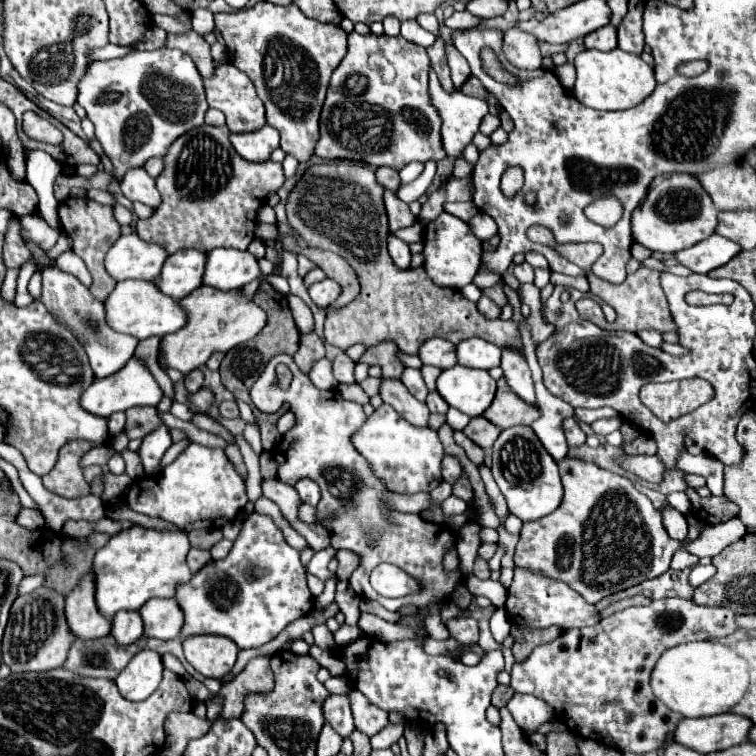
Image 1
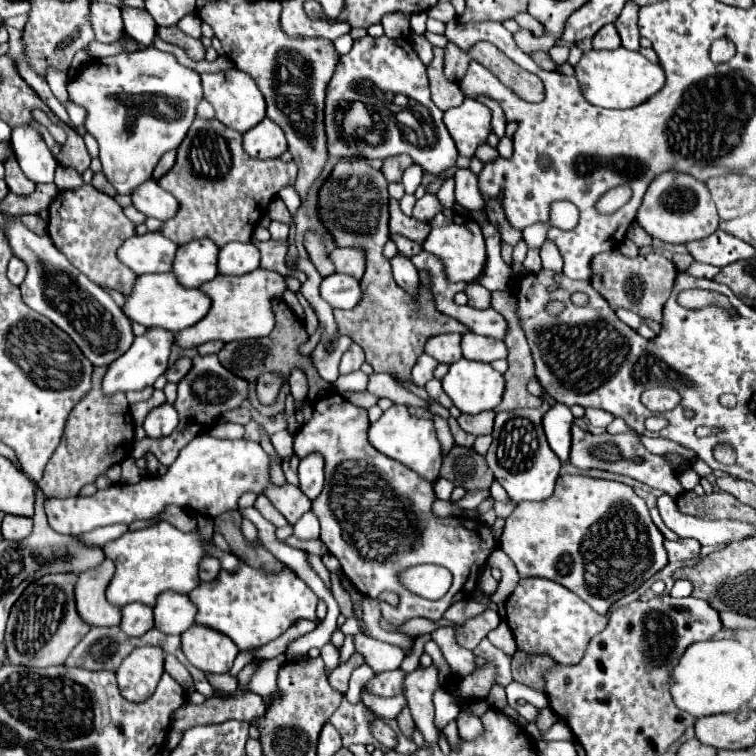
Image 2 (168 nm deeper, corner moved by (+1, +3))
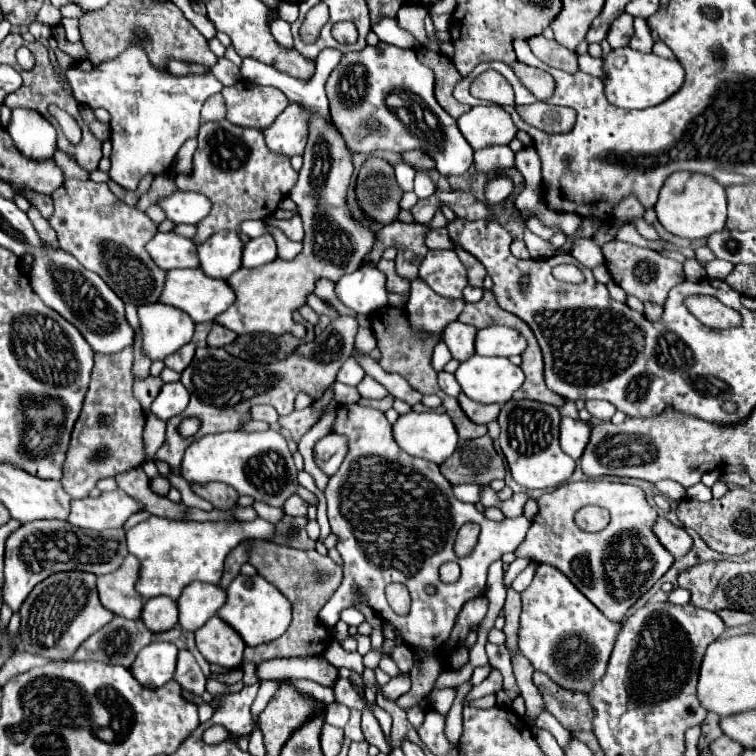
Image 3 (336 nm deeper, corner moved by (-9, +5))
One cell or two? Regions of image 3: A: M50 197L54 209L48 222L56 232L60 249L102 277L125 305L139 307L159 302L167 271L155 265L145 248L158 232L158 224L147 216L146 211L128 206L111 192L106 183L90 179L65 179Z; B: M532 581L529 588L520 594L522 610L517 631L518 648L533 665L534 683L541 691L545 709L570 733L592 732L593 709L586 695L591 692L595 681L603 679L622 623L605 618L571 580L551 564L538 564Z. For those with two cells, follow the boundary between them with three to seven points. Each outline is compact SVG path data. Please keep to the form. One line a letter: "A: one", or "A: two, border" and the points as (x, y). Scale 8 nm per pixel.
A: one
B: two, border (534, 671), (542, 671), (561, 687), (586, 694)

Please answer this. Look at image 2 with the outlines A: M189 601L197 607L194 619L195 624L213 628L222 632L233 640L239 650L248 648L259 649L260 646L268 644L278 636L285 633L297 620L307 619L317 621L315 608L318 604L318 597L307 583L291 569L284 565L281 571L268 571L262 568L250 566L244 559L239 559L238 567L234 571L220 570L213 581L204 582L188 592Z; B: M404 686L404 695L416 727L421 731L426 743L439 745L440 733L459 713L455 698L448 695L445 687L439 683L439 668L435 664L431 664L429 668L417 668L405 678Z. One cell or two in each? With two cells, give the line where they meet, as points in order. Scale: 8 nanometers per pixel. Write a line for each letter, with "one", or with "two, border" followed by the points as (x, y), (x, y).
A: one
B: two, border (442, 687), (432, 696), (434, 707), (433, 722), (441, 731)

